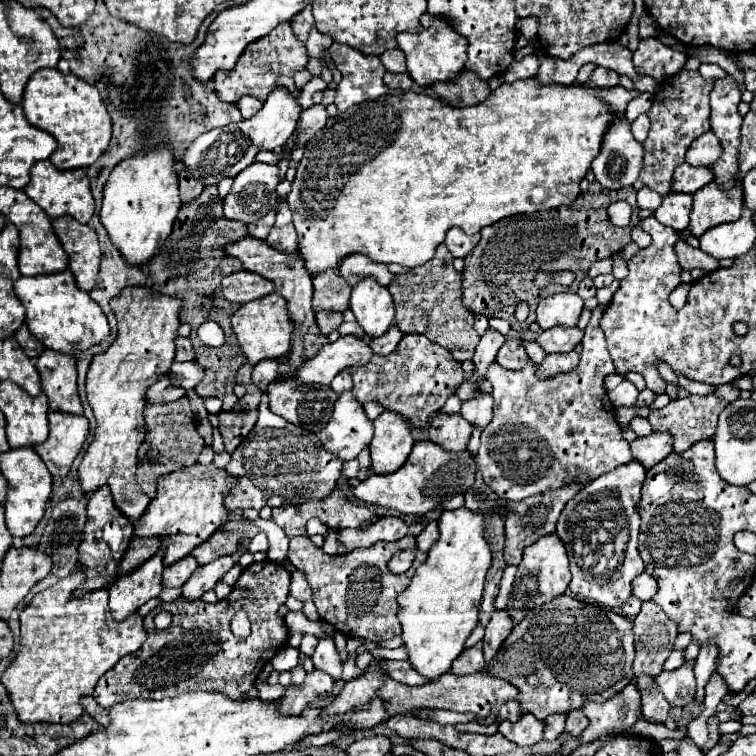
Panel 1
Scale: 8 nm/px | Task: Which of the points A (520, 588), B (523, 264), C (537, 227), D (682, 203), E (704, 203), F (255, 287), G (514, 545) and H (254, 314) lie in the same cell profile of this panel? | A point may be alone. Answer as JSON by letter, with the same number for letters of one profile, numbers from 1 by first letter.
{"A":1,"B":2,"C":2,"D":3,"E":4,"F":5,"G":6,"H":7}

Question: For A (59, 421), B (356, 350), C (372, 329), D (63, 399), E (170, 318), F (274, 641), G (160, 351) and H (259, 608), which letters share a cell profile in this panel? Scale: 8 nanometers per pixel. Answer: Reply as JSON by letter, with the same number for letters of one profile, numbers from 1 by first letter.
{"A":1,"B":2,"C":3,"D":4,"E":5,"F":6,"G":5,"H":6}

